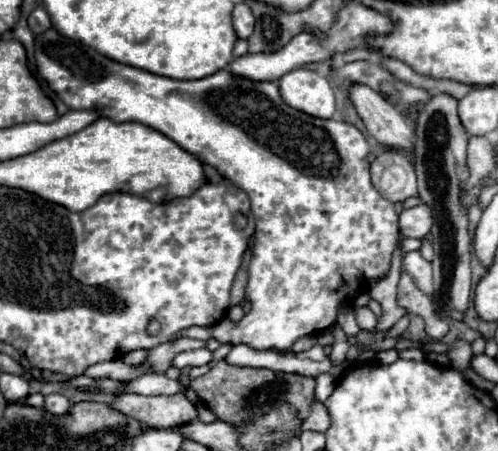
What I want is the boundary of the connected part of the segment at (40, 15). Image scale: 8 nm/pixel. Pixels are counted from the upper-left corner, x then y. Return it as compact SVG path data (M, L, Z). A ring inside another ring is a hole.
M38 7L36 11L32 11L32 15L28 17L28 25L32 27L32 31L34 31L36 35L46 33L46 31L52 27L50 17L48 17L48 13L46 13L44 7Z

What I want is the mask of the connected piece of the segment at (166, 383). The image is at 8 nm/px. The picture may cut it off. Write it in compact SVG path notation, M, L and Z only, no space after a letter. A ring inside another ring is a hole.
M148 373L134 381L128 381L124 393L126 391L138 393L138 395L176 395L176 393L186 393L188 385L180 383L178 379L168 379L166 375Z

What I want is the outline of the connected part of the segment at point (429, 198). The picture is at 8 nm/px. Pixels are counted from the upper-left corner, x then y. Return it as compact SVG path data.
M432 95L430 101L424 105L424 109L418 115L418 129L416 129L416 175L418 175L418 197L430 205L436 207L436 221L432 229L432 245L434 245L434 293L432 293L432 305L434 313L440 319L448 317L448 311L466 311L470 305L470 293L472 293L472 279L470 279L470 235L468 235L468 217L462 209L460 195L464 189L460 183L468 177L466 171L466 145L470 135L460 123L458 117L458 101L448 95Z

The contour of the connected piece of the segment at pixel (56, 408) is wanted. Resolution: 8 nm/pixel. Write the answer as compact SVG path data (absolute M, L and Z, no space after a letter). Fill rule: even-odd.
M58 393L48 395L48 397L46 397L46 405L44 405L44 409L46 409L46 411L50 411L50 413L54 413L54 415L68 413L68 409L70 409L70 407L72 407L72 403L70 403L64 395L58 395Z

